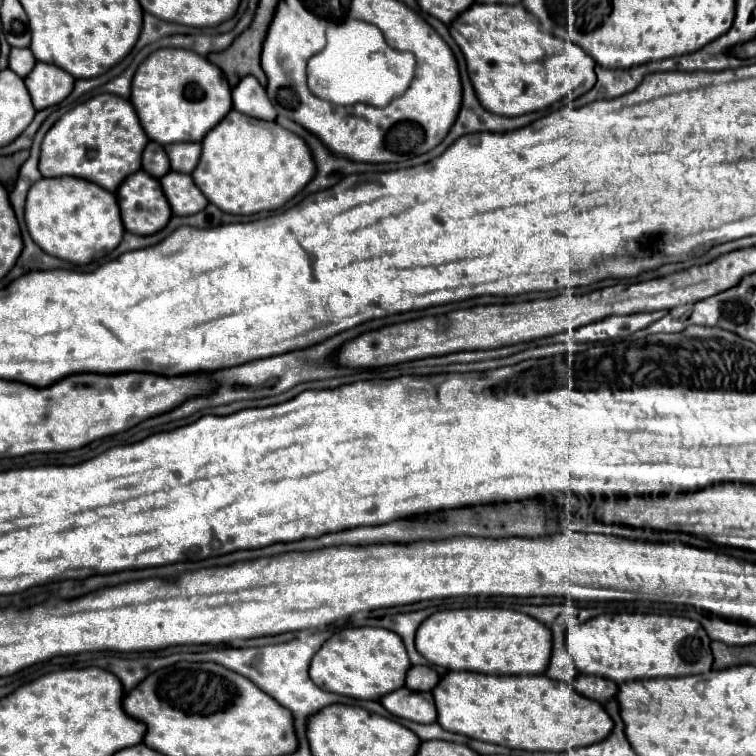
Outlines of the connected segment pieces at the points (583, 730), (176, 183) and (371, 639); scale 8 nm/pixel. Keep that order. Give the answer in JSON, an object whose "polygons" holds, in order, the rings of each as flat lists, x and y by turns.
{"polygons":[[[447,672,433,688,437,722,457,734,517,750,563,752,595,744,609,736,613,720,605,708,579,696,571,684,539,676,491,676,477,672]],[[171,170,167,176,163,176,161,186,175,216,197,214,209,204,203,192,199,192,197,184,191,180,191,174]],[[345,628,333,634,319,652,313,656,309,666,311,680,335,694,343,694,359,700,381,700,385,694,395,692,399,686,405,686,405,674,411,668,403,640,395,632,385,628]]]}

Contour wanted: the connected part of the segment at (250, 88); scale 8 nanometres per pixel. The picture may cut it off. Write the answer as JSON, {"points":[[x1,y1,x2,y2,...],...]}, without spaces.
{"points":[[253,76,243,78,233,88,233,108,261,120,275,120,277,108,271,104,267,90,253,80]]}

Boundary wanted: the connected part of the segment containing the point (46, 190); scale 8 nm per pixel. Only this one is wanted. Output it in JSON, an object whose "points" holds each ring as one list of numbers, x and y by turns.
{"points":[[75,176,41,178,31,186,25,206,25,222,31,238,51,256,89,264,115,250,125,234,117,196,89,180]]}

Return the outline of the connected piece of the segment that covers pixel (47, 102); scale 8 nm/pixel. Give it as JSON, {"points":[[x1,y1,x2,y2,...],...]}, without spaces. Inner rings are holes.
{"points":[[37,62,35,68,25,78,25,86,37,110,43,110,47,106,53,106,65,100,73,90,73,84,75,84,75,78,69,72,63,72,61,68,55,68,53,64,43,64,43,62]]}

